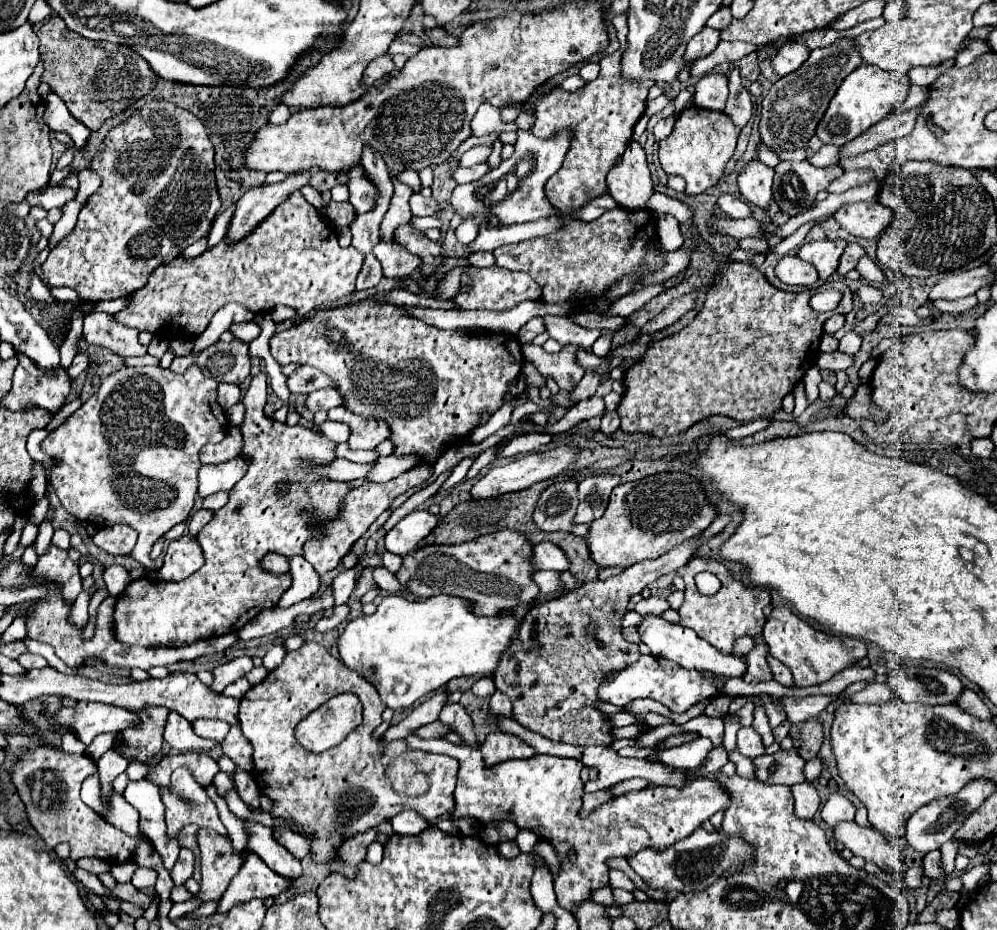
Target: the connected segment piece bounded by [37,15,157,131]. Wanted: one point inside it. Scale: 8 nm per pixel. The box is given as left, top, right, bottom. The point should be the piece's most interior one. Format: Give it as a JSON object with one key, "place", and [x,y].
{"place":[85,74]}

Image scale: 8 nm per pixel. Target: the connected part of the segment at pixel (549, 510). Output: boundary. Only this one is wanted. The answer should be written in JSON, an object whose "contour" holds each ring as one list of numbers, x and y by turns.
{"contour":[[553,483,539,497,537,509,533,513,535,525,541,531,571,531,585,537,587,525,577,525,573,521,577,509,577,483]]}

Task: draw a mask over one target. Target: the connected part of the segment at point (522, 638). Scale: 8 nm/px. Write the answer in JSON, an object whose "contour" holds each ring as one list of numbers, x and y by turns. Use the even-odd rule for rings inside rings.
{"contour":[[685,541,663,557,641,561,611,577,621,581,589,581,555,599,533,605,523,619,519,639,503,653,497,673,493,673,495,687,513,703,513,717,553,741,581,747,611,745,607,715,593,709,593,703,597,701,597,681,601,681,605,669,625,669,639,659,637,645,621,637,621,617,629,607,629,597,641,593,661,575,679,571,693,551,695,547]]}

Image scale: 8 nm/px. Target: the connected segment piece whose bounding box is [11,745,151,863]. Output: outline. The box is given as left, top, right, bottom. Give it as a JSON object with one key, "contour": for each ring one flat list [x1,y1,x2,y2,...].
{"contour":[[31,745,13,763,11,781,27,807,29,823,43,837,49,849,55,849,59,843,69,843,73,861,79,861,81,857,99,857,109,863,129,863,135,857,139,841,151,841,145,833,139,833,137,837,125,835,81,801,81,781,93,771,95,761,91,761,87,755,71,755,63,749,53,749,47,745]]}

